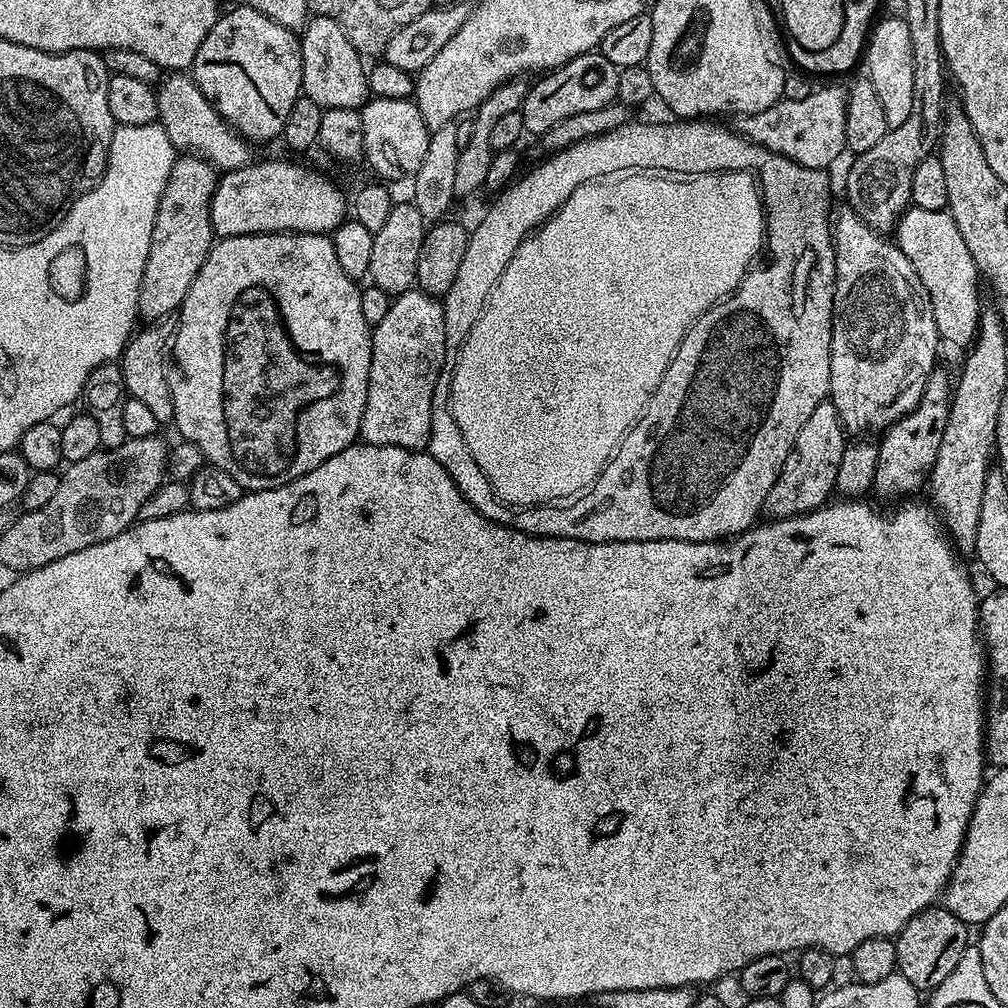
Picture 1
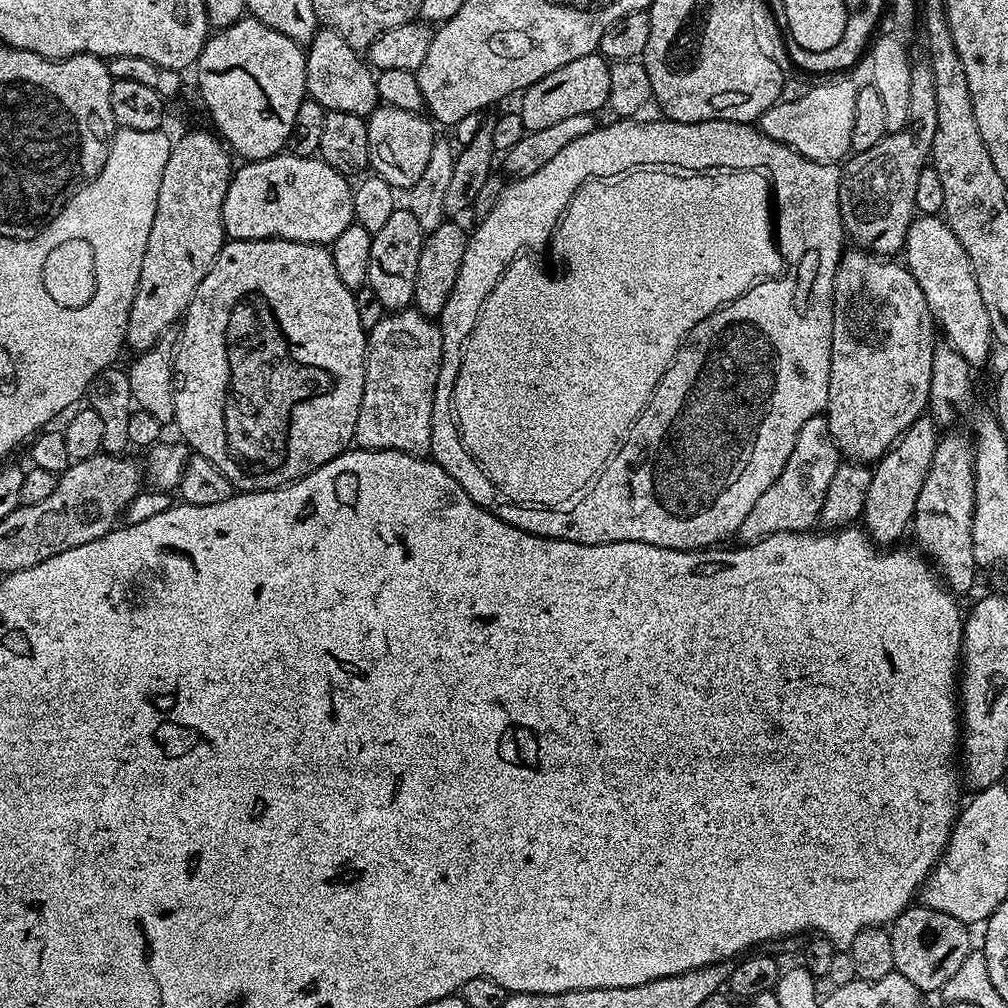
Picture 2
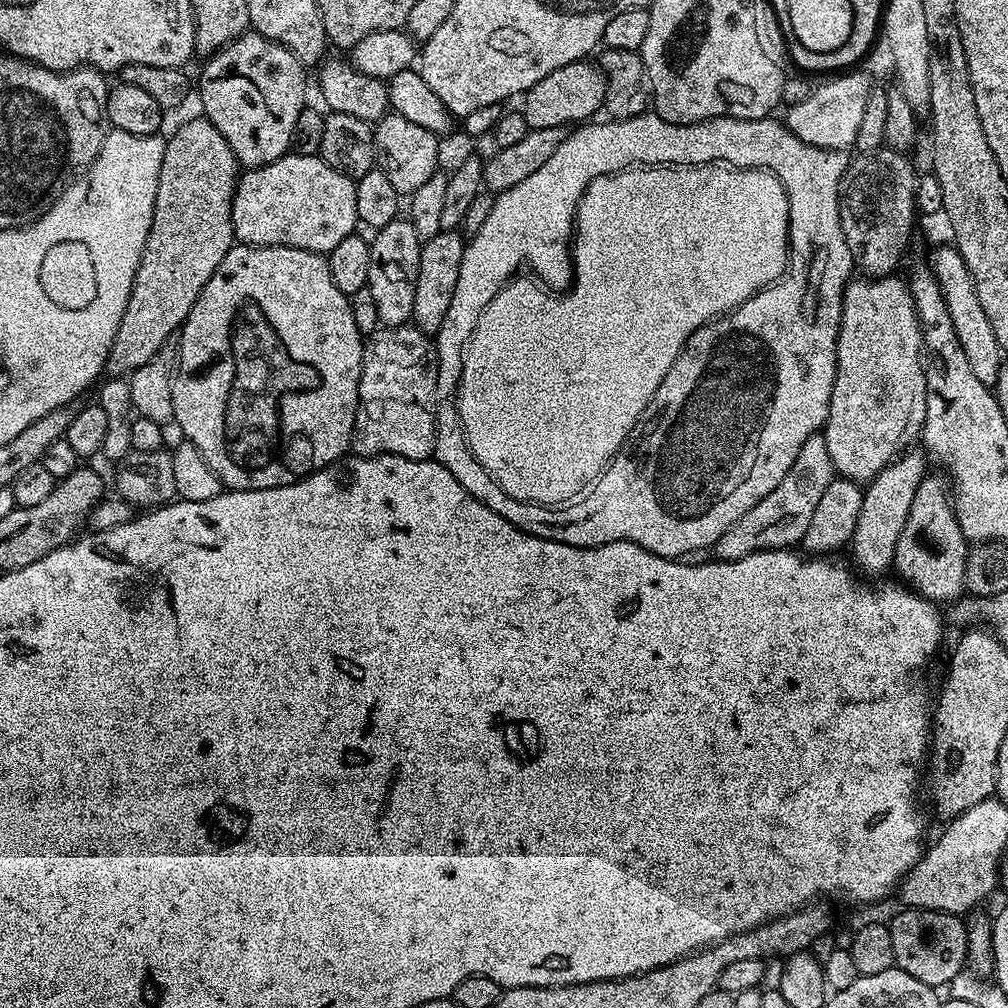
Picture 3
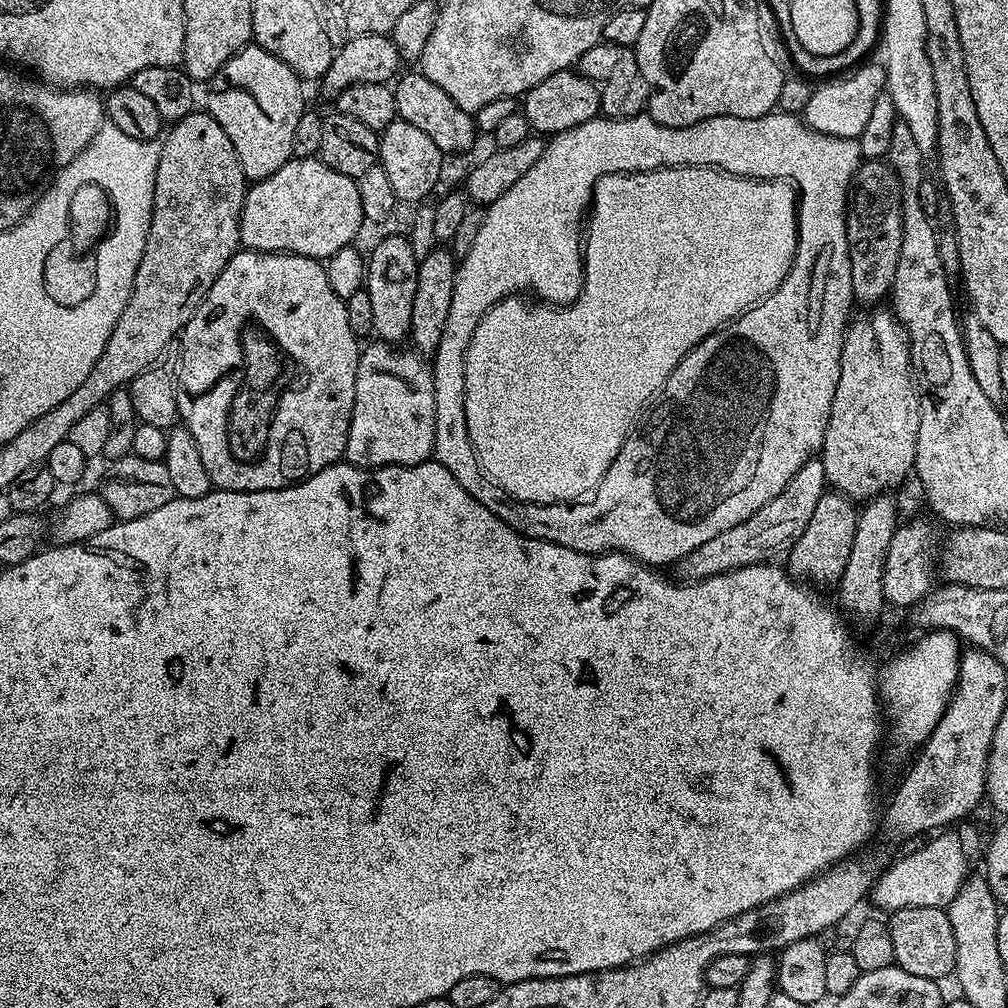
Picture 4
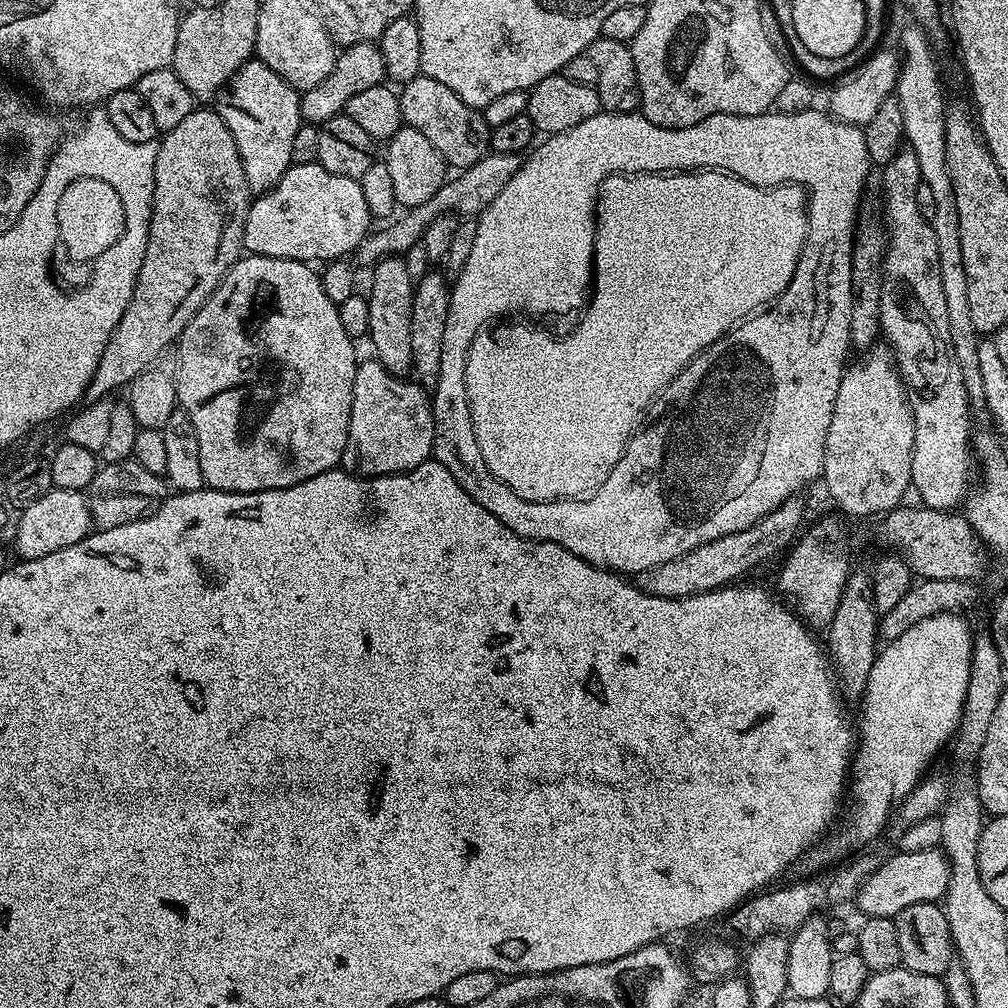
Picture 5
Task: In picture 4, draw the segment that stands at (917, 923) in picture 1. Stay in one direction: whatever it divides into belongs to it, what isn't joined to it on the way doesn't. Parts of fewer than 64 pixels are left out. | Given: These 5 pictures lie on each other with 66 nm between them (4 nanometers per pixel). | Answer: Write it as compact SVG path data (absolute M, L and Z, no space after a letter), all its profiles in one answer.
M910 906L906 910L898 910L887 917L890 938L894 941L895 965L909 974L921 978L944 982L956 970L958 946L954 940L954 926L950 926L950 918L943 908L930 906Z

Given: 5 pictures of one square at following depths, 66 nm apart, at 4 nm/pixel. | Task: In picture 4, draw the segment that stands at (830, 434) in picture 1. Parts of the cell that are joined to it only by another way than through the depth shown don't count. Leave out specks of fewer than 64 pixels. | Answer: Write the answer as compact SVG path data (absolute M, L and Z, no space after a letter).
M818 458L807 460L802 470L798 470L798 474L794 474L794 478L786 482L782 494L770 498L770 502L766 502L762 510L750 514L746 522L738 522L738 526L730 526L730 530L722 530L722 534L714 534L714 538L702 542L698 550L690 550L690 554L676 561L674 571L677 574L675 575L684 582L705 580L751 564L766 564L775 561L777 559L775 556L783 557L792 549L794 542L802 538L806 525L809 524L818 506L818 498L822 498L825 491L823 462Z

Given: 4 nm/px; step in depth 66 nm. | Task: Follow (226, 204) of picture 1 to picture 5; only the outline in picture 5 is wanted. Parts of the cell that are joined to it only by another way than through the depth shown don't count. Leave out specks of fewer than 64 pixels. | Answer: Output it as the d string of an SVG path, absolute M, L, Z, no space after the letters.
M320 163L293 164L268 192L259 193L249 203L244 223L244 248L257 256L273 256L305 262L327 262L355 253L356 248L370 231L373 216L368 213L366 198L359 180L330 174Z

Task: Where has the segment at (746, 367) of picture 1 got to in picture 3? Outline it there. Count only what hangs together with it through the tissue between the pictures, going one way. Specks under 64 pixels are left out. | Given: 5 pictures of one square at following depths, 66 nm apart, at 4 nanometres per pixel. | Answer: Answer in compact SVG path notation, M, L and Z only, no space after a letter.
M643 114L631 117L629 120L608 118L605 121L605 124L584 122L573 127L569 131L568 137L562 142L562 146L558 146L558 150L554 150L554 155L536 173L530 174L530 178L525 178L523 182L518 182L518 186L510 186L510 190L496 196L494 210L490 210L490 215L486 217L486 223L482 225L482 230L471 233L470 239L465 243L462 267L458 270L458 283L454 286L454 298L450 302L450 310L446 310L446 319L434 334L434 347L436 349L436 361L438 362L436 395L441 401L451 401L456 395L456 386L460 382L464 348L468 344L470 334L474 334L474 326L478 326L478 314L482 314L482 310L486 310L486 302L490 302L490 298L494 298L494 294L498 294L500 287L519 273L516 271L523 266L524 260L526 263L532 264L533 270L537 272L535 275L549 289L564 290L571 285L572 250L570 245L574 235L576 207L586 190L586 186L590 186L590 182L595 176L605 176L607 172L618 172L622 168L633 166L716 166L721 164L733 168L767 168L769 172L773 172L783 182L788 195L789 254L788 267L784 275L775 284L769 284L767 288L763 288L758 295L751 296L746 303L738 305L733 312L713 320L711 324L703 324L701 328L694 330L694 334L690 334L690 338L684 344L684 348L681 349L674 364L670 366L670 370L666 370L666 376L662 378L661 385L658 386L652 400L646 406L643 416L632 429L632 435L628 437L628 441L616 453L615 458L608 463L608 469L597 478L591 490L581 496L579 500L567 506L549 506L546 504L522 504L520 501L507 496L494 482L494 478L490 478L490 474L486 474L484 467L474 458L474 454L466 442L466 434L460 425L460 415L456 413L456 405L452 402L441 403L436 409L436 437L432 447L432 456L442 466L446 466L446 470L450 470L450 474L454 474L454 479L461 484L462 490L466 490L466 494L478 498L478 502L490 506L490 510L500 512L502 518L506 518L506 522L510 522L515 528L526 534L537 536L543 540L557 540L563 544L578 546L579 548L597 548L603 544L625 540L626 542L634 542L659 556L684 558L687 557L687 552L696 552L699 548L711 549L716 540L722 538L722 534L726 534L726 530L730 530L730 526L734 526L734 522L738 522L738 518L742 518L742 514L746 514L746 510L750 510L750 506L758 506L758 502L762 502L762 498L766 498L766 494L770 494L770 490L774 490L774 486L778 486L778 482L782 482L782 478L786 478L786 470L790 470L790 466L794 466L794 458L798 458L798 450L802 450L802 442L806 442L806 438L817 435L828 420L830 394L836 377L836 347L838 346L842 306L844 305L844 285L854 276L852 255L846 246L846 238L842 238L842 222L840 221L840 179L844 176L844 171L848 169L850 160L844 152L826 150L802 142L802 138L795 136L788 128L787 123L780 121L779 124L776 118L743 120L726 115L715 116L709 120L694 122L693 124L671 124L658 115Z

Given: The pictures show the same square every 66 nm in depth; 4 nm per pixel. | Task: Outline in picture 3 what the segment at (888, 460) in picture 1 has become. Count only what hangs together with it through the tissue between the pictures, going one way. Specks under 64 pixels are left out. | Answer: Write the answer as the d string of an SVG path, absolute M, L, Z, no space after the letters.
M909 450L900 453L873 480L867 481L862 510L858 510L858 526L854 526L850 545L851 563L857 569L860 567L865 577L880 576L892 568L894 550L898 550L898 537L902 535L902 526L906 526L906 518L910 518L914 490L918 490L929 468L929 461L923 451Z

